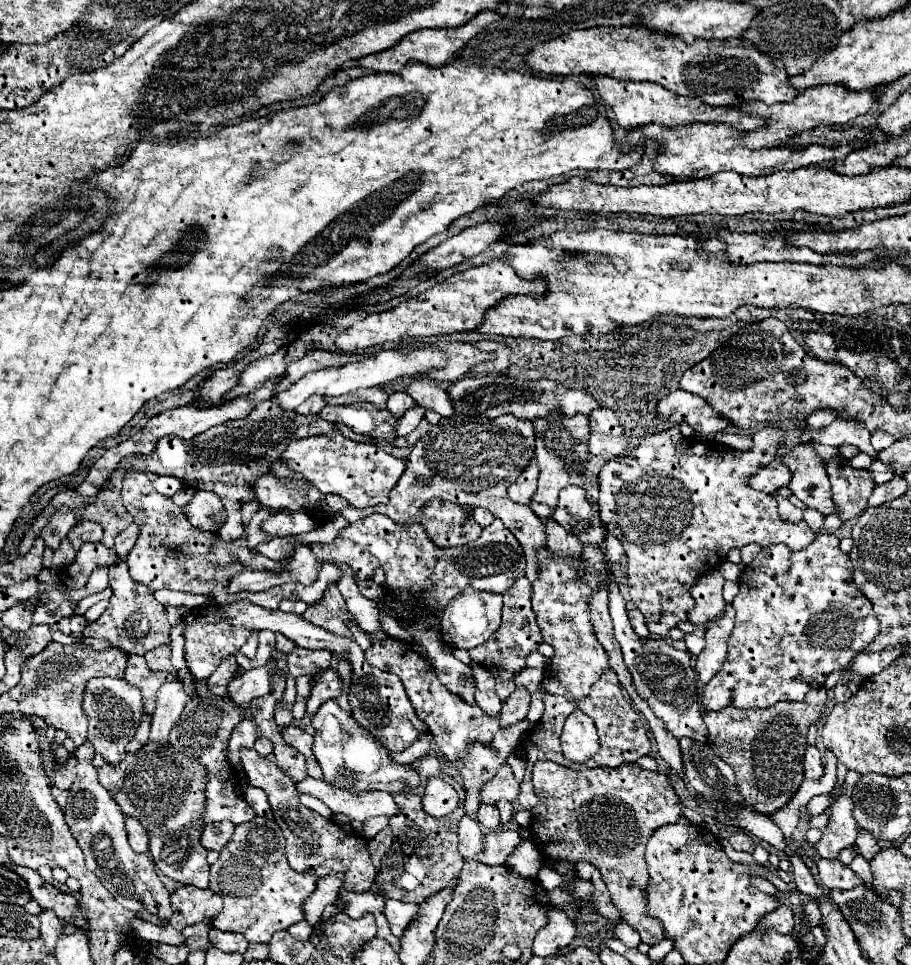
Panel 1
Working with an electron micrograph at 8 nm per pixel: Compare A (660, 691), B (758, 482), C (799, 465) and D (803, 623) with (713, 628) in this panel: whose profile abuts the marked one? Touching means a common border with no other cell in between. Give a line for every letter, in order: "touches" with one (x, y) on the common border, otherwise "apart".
A: touches (693, 670)
B: apart
C: apart
D: touches (726, 644)

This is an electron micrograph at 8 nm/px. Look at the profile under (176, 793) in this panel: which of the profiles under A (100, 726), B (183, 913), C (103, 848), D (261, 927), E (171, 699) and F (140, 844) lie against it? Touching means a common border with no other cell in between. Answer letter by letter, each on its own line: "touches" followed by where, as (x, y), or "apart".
A: touches (118, 761)
B: touches (194, 886)
C: touches (109, 793)
D: touches (208, 875)
E: touches (158, 740)
F: touches (143, 827)

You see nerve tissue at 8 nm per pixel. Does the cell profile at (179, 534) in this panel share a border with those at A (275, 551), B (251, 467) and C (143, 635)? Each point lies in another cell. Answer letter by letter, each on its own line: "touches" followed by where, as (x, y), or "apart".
A: touches (264, 555)
B: touches (140, 469)
C: touches (137, 580)

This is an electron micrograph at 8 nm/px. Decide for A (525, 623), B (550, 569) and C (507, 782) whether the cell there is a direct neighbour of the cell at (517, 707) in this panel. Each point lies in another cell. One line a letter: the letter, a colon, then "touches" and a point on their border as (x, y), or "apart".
A: touches (509, 694)
B: touches (529, 706)
C: apart

